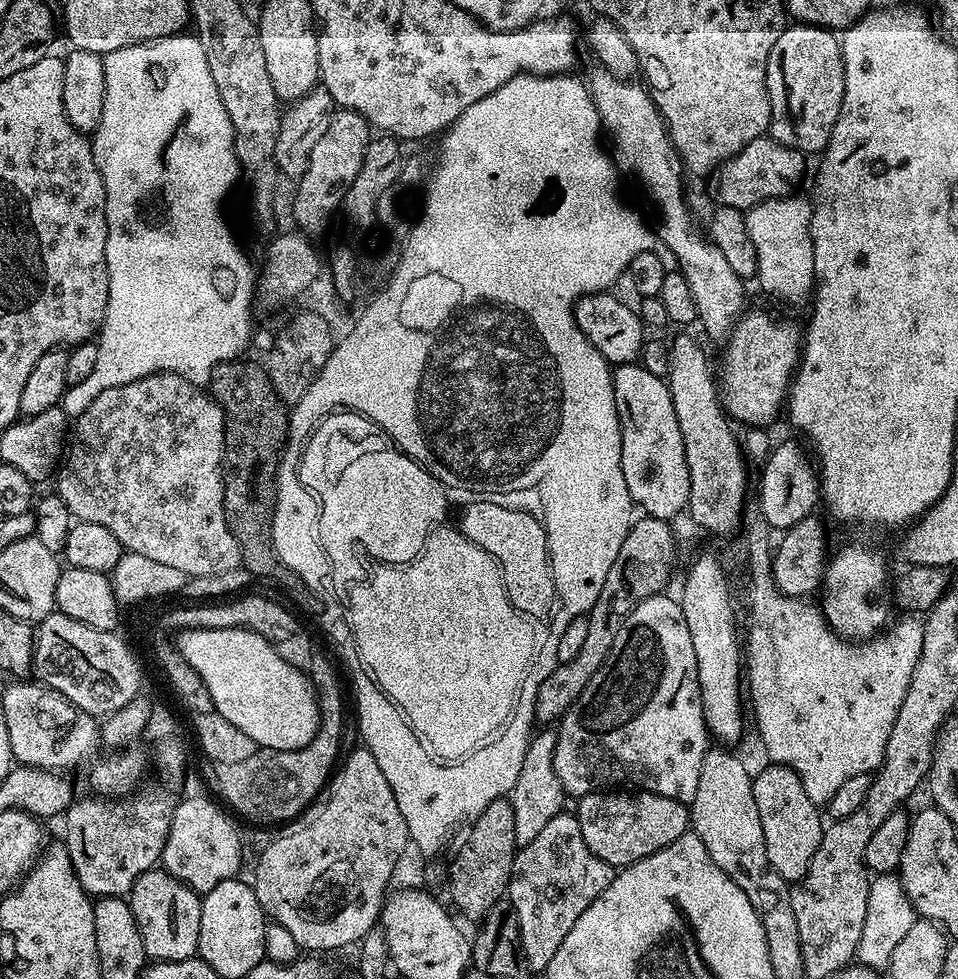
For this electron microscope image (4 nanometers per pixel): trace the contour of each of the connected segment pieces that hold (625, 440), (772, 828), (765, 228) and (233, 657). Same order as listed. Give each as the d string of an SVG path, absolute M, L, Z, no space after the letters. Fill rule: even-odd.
M639 362L618 364L612 369L612 385L622 434L620 465L632 503L641 513L671 521L672 516L687 509L690 470L686 466L682 430L678 430L678 414L674 414L665 377L650 374Z
M765 763L765 768L755 773L752 789L754 790L754 802L758 805L758 818L762 818L762 838L766 838L766 858L770 858L770 866L778 870L782 879L789 882L801 880L814 858L814 850L818 850L818 842L822 838L825 825L820 824L821 809L810 797L806 790L802 790L802 778L793 768L786 764Z
M800 194L779 196L773 200L764 200L750 209L750 227L754 250L758 250L758 270L755 279L760 280L760 288L777 296L780 300L789 300L796 304L799 300L807 301L813 295L816 275L814 274L814 246L810 238L810 222L812 221L812 205Z
M248 628L186 629L178 637L182 658L201 676L213 699L213 706L231 725L238 726L247 738L270 750L298 750L311 742L320 724L316 692L308 676L280 656L277 645Z

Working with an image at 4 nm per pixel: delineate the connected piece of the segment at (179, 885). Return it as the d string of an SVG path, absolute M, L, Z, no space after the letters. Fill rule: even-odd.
M163 870L142 874L130 893L132 913L142 934L144 955L149 961L185 960L197 955L200 943L201 897L190 886Z

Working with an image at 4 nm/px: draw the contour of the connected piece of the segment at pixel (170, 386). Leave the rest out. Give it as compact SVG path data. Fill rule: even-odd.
M152 372L149 376L143 376L134 382L126 382L126 386L113 386L110 390L102 390L102 394L98 394L98 398L94 398L94 402L86 406L84 413L75 417L74 427L70 432L70 443L67 445L66 455L59 465L55 480L55 495L60 496L62 502L66 502L73 517L77 521L85 520L98 526L106 526L106 530L110 530L110 534L118 538L121 549L142 554L142 558L151 558L153 562L175 566L188 578L222 574L226 570L241 567L240 547L226 522L224 513L224 412L201 385L191 384L178 374Z

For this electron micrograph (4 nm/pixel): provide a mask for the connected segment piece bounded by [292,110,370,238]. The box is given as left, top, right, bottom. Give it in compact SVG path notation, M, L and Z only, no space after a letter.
M338 110L332 115L330 126L326 126L326 134L318 138L310 153L310 166L306 166L306 174L295 185L292 216L299 231L316 238L319 232L327 230L332 215L343 205L346 190L354 178L358 178L358 170L362 170L362 158L366 154L369 139L370 125L357 112Z

